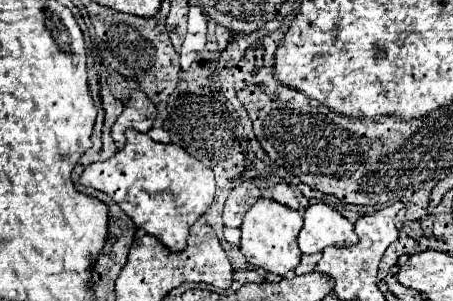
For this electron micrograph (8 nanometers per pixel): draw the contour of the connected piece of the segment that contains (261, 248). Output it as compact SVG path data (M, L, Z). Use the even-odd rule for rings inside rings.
M259 199L247 213L241 225L241 243L239 249L245 259L255 265L263 267L265 271L285 275L287 271L295 271L301 261L301 251L297 247L297 233L303 227L301 211L295 211L287 205L281 205L273 199Z

